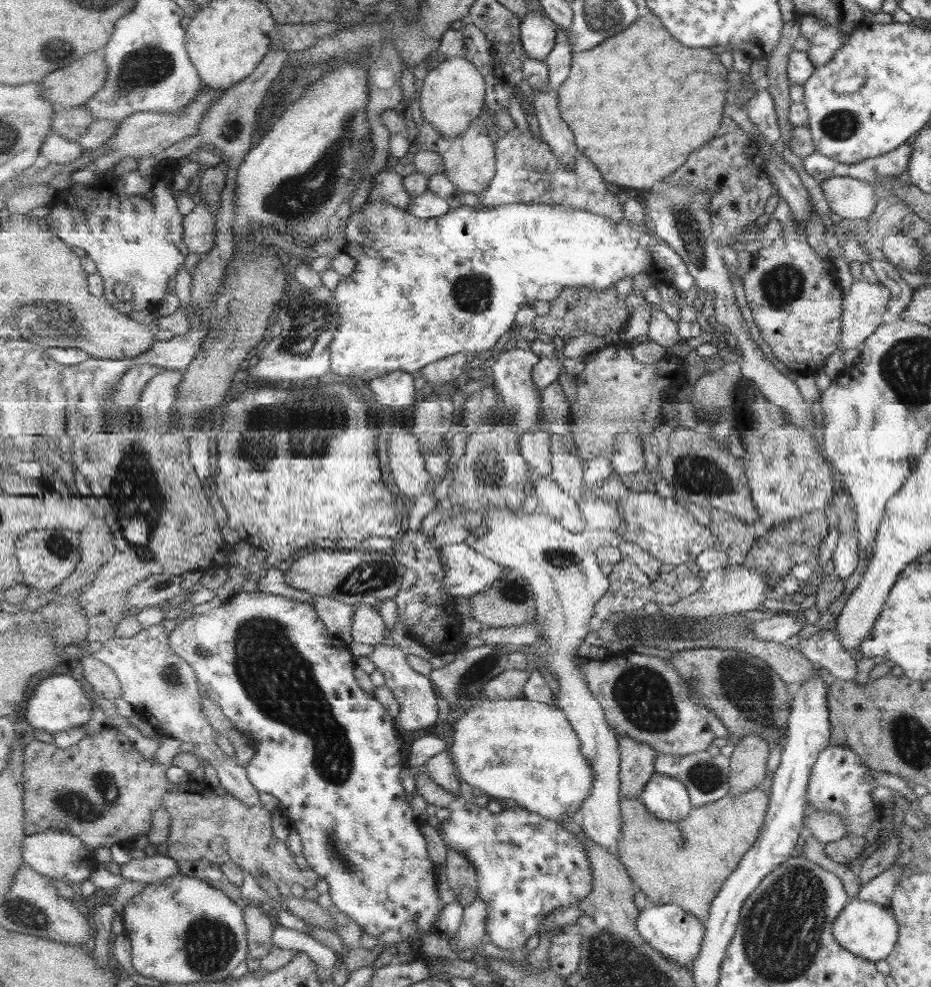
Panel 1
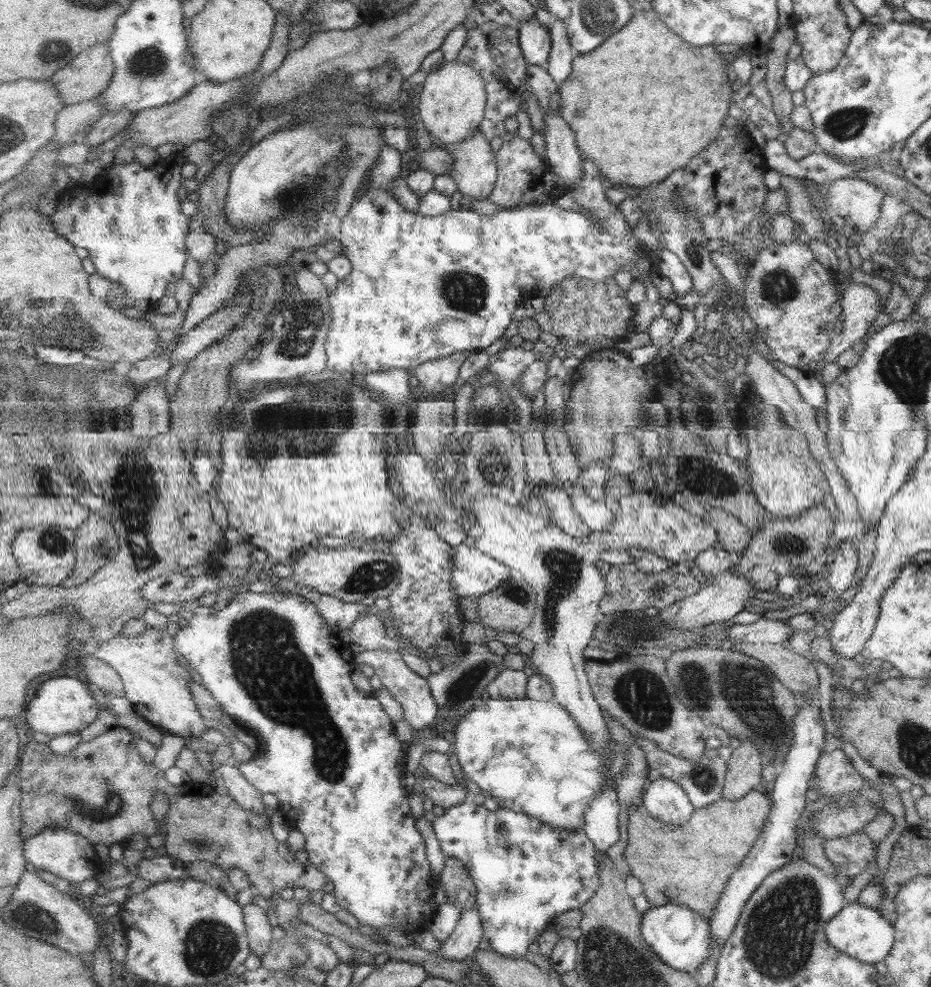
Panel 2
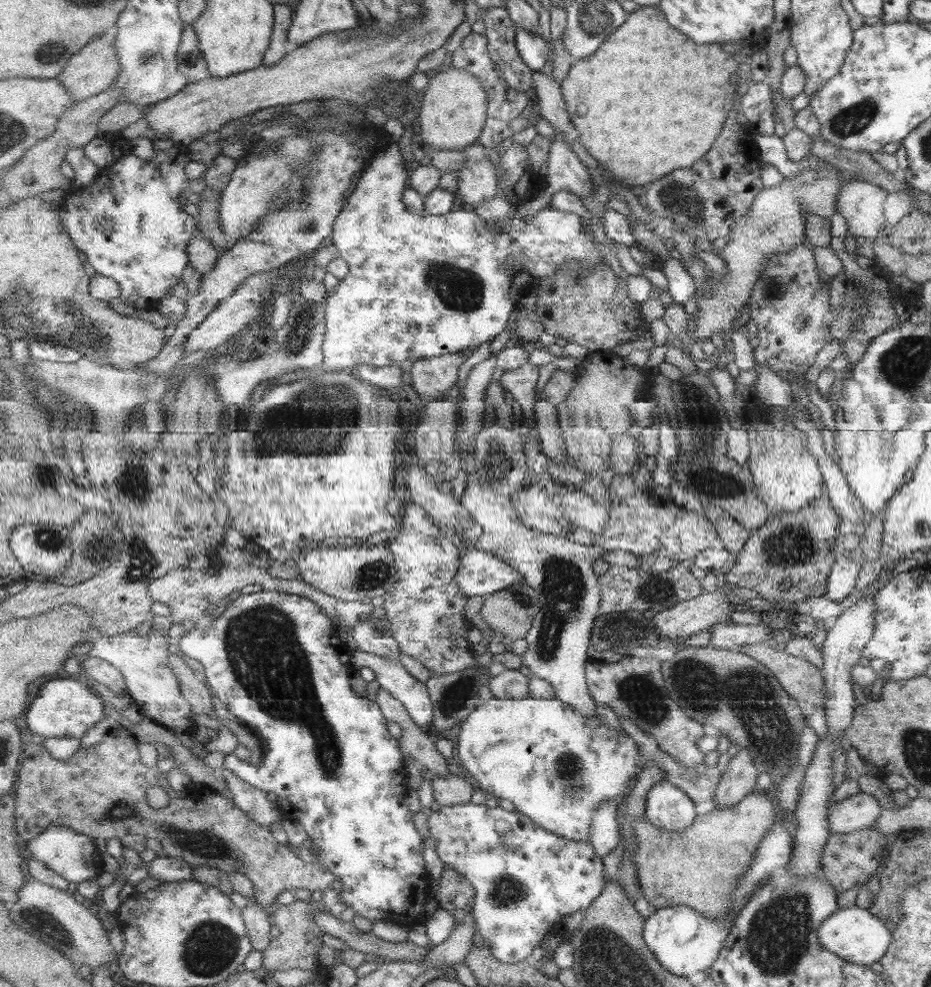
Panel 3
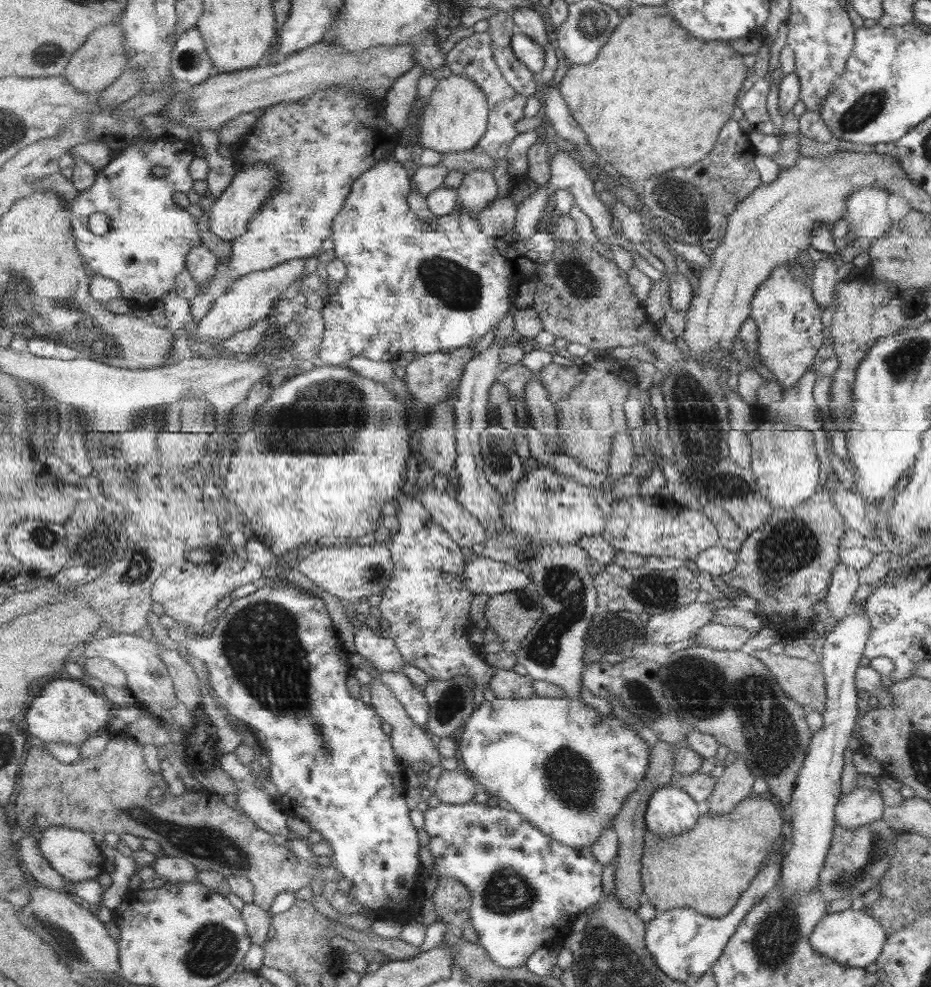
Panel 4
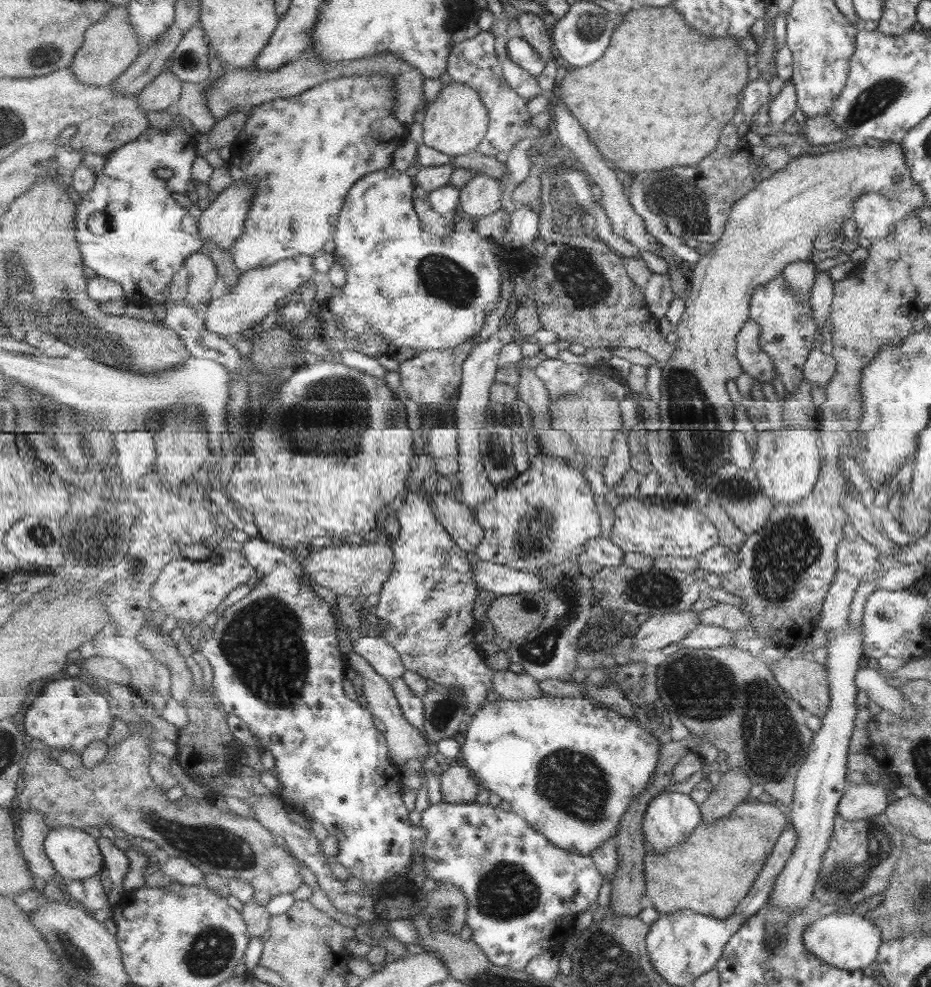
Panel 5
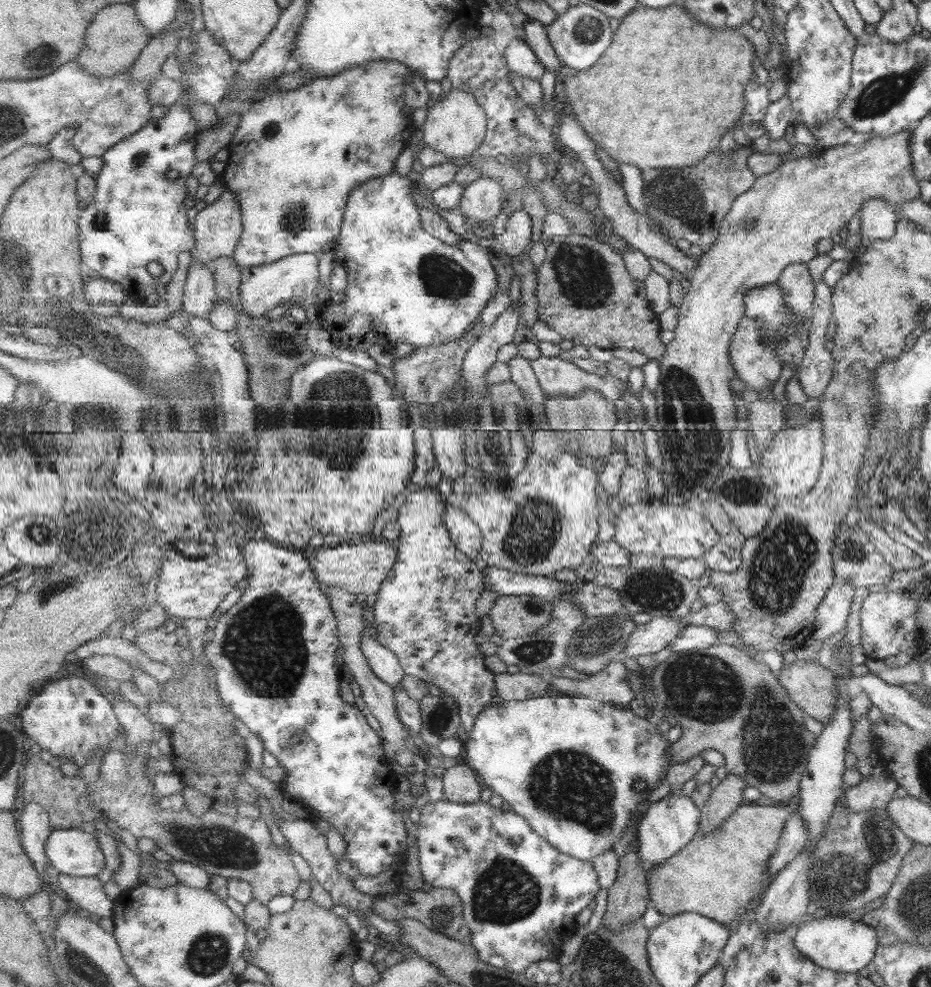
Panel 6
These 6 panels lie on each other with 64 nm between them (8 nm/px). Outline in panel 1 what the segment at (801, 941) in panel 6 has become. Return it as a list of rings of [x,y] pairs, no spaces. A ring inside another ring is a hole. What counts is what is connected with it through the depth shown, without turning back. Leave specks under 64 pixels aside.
[[[856,897],[845,903],[832,924],[833,938],[847,952],[873,963],[887,958],[895,944],[897,933],[895,917],[889,908],[871,901],[861,901]]]

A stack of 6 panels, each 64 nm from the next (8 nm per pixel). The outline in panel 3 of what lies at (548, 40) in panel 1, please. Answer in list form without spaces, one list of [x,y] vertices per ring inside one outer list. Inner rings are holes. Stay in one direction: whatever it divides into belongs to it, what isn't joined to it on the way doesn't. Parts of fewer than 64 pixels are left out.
[[[519,26],[516,40],[517,49],[519,49],[523,61],[533,72],[540,71],[549,60],[549,46],[547,46],[545,38],[541,38],[534,30],[525,30]]]

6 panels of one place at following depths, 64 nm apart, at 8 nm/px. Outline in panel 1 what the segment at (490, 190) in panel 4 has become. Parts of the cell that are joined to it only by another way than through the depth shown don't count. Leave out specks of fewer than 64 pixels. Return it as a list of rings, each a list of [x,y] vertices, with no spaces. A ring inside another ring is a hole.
[[[422,118],[423,124],[416,132],[416,149],[433,150],[444,156],[446,176],[455,184],[460,193],[472,192],[479,195],[485,192],[496,174],[496,143],[493,143],[487,133],[487,126],[481,119],[475,119],[469,128],[460,136],[445,136],[427,119]]]

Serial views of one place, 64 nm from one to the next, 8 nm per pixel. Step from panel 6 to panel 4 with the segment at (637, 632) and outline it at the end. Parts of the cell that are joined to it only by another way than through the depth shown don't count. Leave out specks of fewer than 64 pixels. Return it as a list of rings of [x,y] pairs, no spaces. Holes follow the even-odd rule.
[[[709,601],[693,602],[683,608],[650,615],[644,628],[644,640],[651,644],[671,644],[694,638],[703,625],[709,623],[717,608]]]

